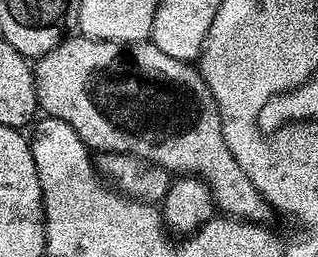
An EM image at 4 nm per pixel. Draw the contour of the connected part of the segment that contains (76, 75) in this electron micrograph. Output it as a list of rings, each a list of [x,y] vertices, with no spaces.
[[[70,34],[63,38],[55,48],[48,50],[48,54],[37,57],[33,61],[32,67],[34,69],[34,85],[36,86],[36,98],[38,99],[39,109],[45,115],[52,118],[60,118],[60,122],[66,122],[68,126],[72,126],[72,130],[76,130],[76,134],[86,143],[86,147],[95,153],[123,152],[129,156],[139,156],[153,164],[159,164],[171,174],[198,177],[206,184],[208,191],[210,191],[213,207],[223,217],[246,220],[250,224],[265,225],[267,223],[266,219],[272,216],[270,203],[266,201],[264,194],[260,194],[260,190],[256,190],[256,186],[252,186],[248,174],[244,174],[244,170],[240,170],[240,162],[236,162],[236,158],[232,158],[232,150],[228,150],[228,142],[224,142],[222,119],[218,113],[216,102],[212,98],[212,90],[208,90],[202,73],[198,71],[193,63],[172,58],[161,50],[156,50],[156,46],[149,42],[127,46],[125,44],[117,44],[116,42],[108,42],[107,40],[93,40],[91,36]]]

